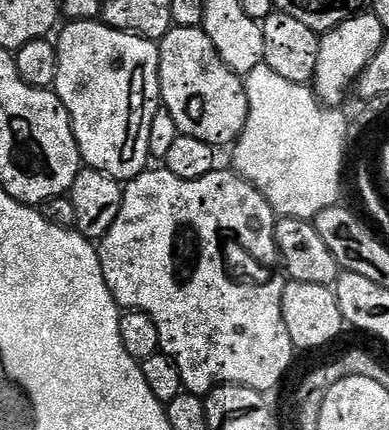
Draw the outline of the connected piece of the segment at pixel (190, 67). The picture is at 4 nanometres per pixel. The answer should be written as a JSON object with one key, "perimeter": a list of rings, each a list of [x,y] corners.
{"perimeter":[[[176,25],[159,41],[159,77],[161,78],[161,103],[175,117],[175,125],[182,135],[199,137],[214,149],[221,149],[224,143],[236,144],[245,132],[249,116],[249,98],[245,92],[242,76],[236,75],[221,60],[211,37],[201,27],[178,27]]]}

